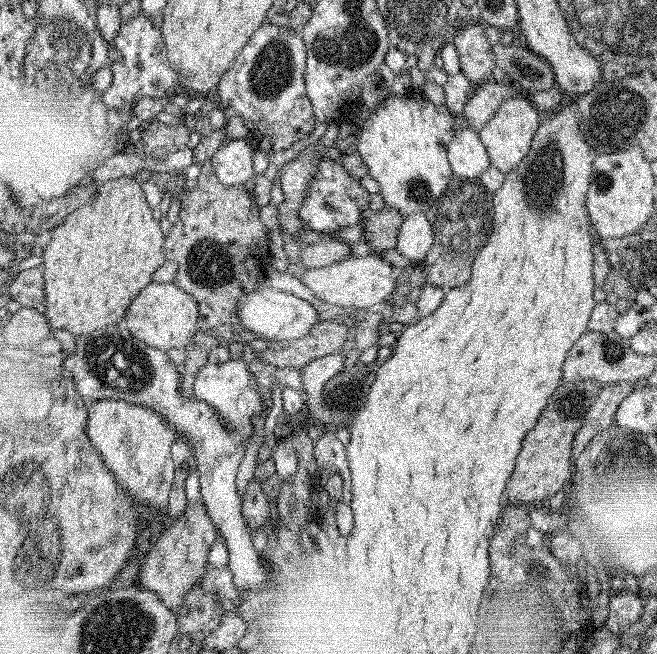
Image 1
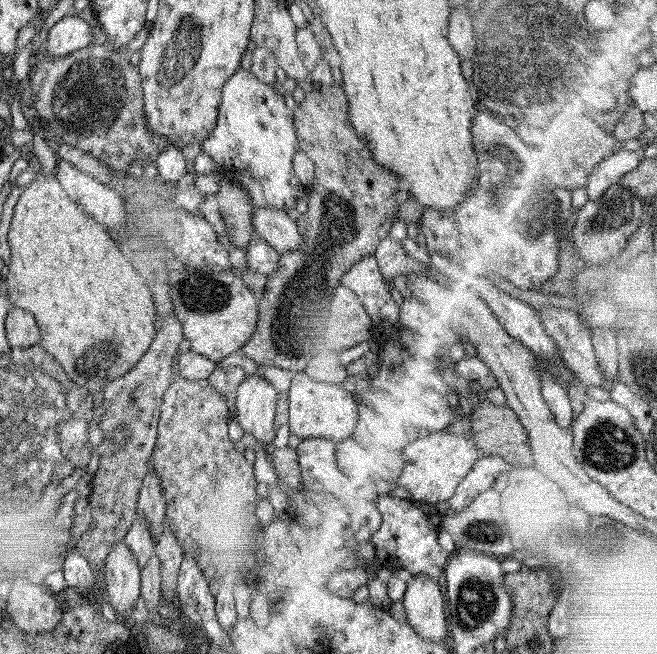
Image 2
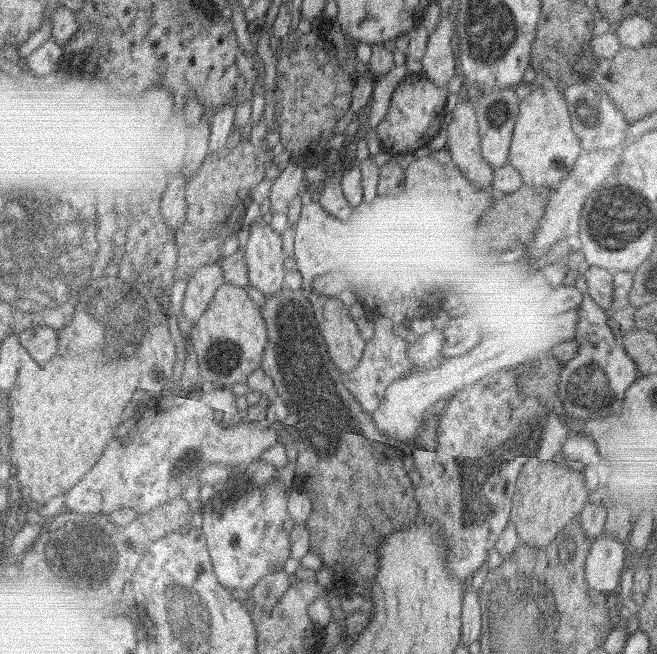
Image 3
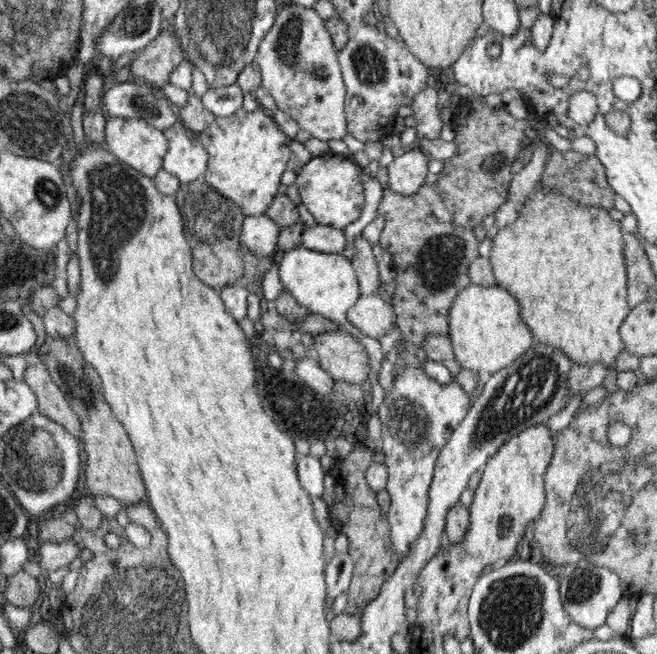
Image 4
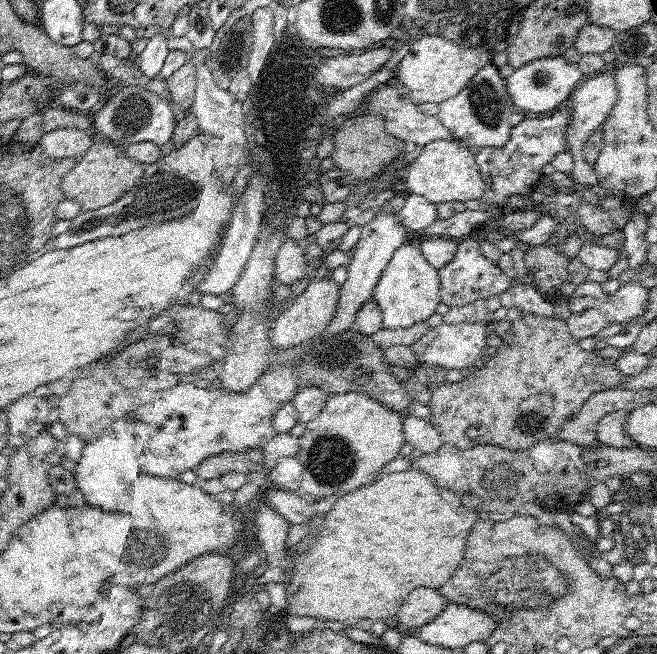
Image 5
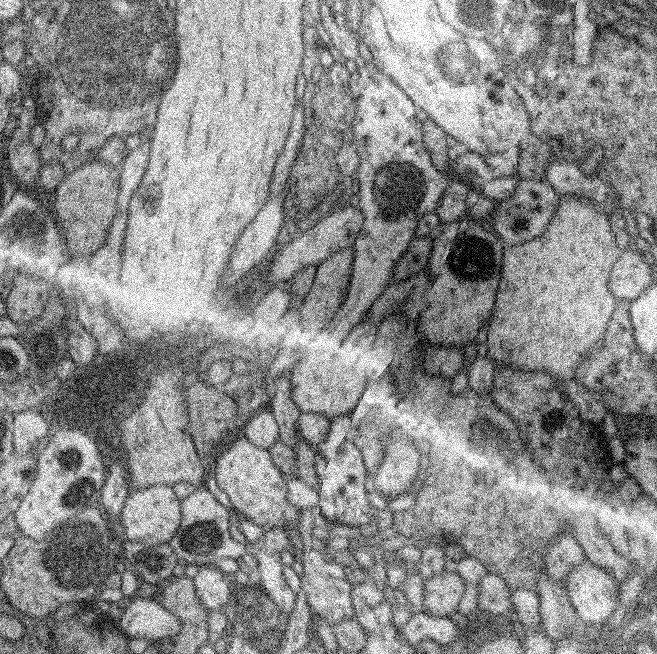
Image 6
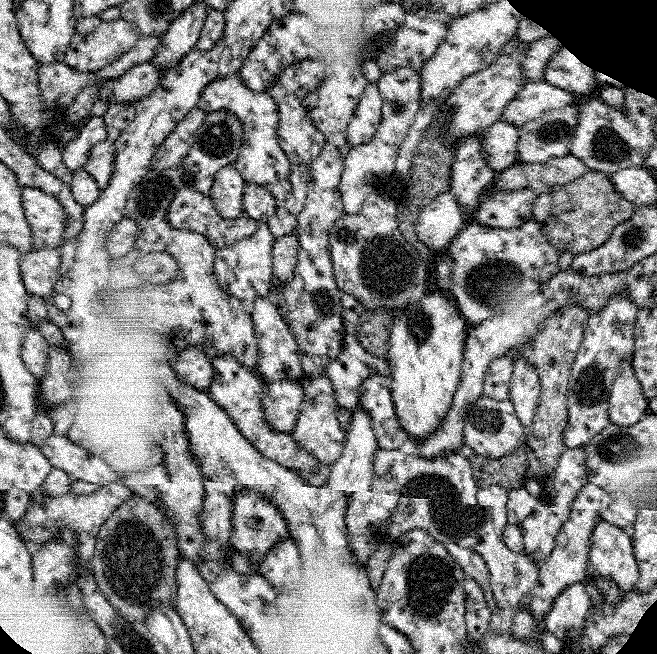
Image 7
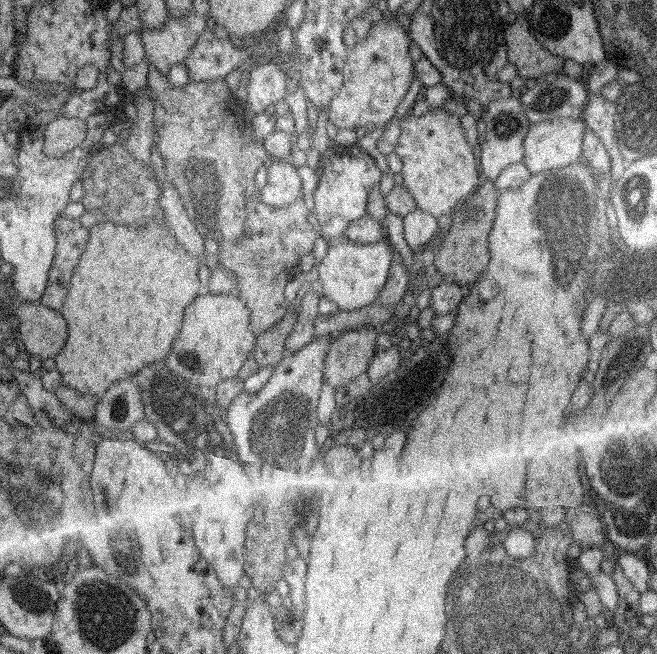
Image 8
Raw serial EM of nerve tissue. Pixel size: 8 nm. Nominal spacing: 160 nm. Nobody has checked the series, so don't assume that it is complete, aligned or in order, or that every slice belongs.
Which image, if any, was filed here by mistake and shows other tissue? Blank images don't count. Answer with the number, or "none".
7

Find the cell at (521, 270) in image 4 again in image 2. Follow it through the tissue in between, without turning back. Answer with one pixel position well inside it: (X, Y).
(88, 306)

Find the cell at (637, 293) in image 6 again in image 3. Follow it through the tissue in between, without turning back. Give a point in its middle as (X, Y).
(39, 342)

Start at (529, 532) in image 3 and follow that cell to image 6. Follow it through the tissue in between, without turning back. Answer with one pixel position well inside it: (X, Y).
(88, 196)

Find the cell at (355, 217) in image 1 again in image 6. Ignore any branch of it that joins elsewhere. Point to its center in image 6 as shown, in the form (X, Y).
(337, 479)

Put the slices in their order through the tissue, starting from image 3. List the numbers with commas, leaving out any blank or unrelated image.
3, 2, 5, 6, 8, 4, 1

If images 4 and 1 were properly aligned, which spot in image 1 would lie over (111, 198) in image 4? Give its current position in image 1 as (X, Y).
(545, 192)

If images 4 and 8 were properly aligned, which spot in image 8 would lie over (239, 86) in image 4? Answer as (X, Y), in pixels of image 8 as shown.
(441, 84)

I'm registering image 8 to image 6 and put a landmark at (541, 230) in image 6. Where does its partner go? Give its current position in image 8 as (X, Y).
(128, 392)

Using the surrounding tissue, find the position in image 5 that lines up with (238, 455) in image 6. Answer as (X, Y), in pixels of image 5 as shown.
(426, 178)

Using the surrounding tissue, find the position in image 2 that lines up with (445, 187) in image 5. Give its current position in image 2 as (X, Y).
(413, 467)

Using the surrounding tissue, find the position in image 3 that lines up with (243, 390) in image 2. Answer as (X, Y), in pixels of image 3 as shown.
(252, 253)

